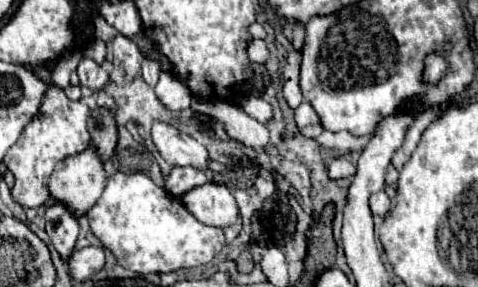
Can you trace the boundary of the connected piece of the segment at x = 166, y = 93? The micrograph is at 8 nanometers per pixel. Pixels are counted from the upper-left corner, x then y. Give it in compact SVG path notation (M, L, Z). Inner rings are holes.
M170 72L160 74L160 80L158 80L154 92L158 94L158 100L168 110L174 110L174 112L182 112L182 110L190 108L190 104L192 104L190 90Z

